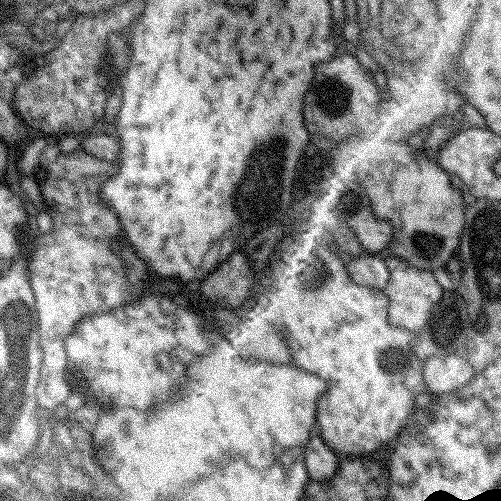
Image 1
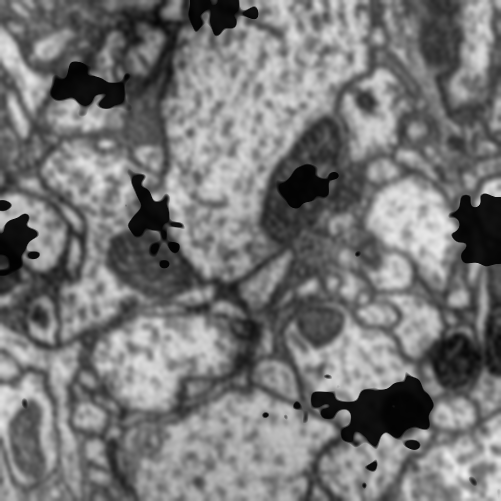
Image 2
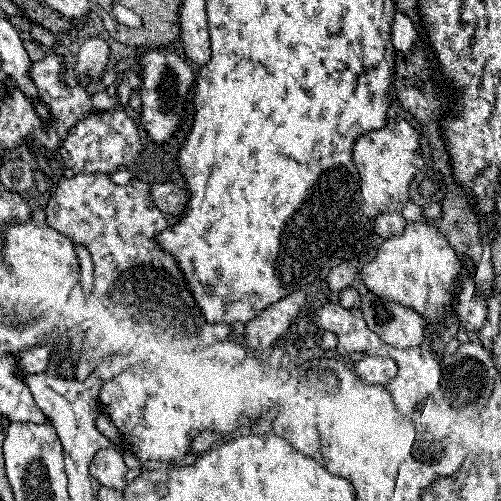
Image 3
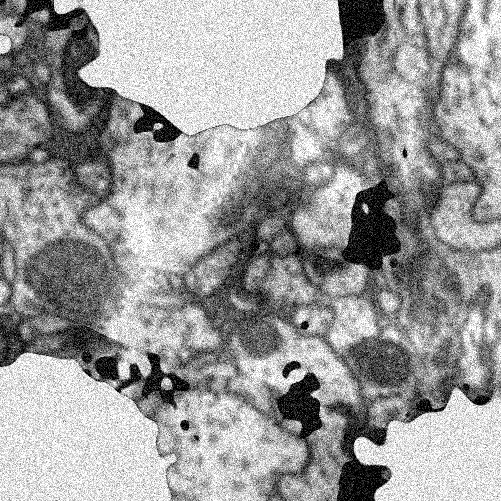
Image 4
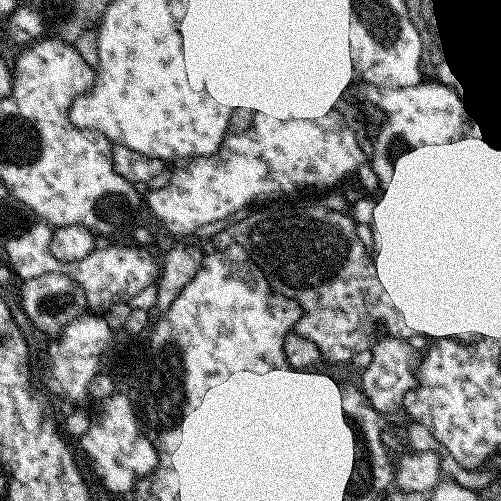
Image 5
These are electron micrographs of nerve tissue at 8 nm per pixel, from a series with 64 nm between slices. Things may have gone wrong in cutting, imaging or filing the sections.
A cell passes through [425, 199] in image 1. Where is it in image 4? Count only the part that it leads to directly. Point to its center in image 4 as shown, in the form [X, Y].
[344, 214]

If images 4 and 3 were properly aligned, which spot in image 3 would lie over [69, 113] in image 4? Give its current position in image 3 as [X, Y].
[156, 134]

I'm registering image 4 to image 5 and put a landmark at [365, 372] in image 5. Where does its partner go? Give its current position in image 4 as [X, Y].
[43, 141]

